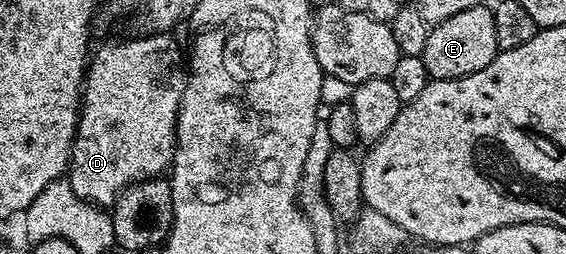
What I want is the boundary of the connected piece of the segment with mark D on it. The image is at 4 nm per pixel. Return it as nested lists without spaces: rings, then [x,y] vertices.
[[[142,33],[136,39],[119,39],[116,43],[107,43],[99,52],[92,54],[89,66],[85,71],[85,86],[81,91],[81,110],[79,113],[79,127],[75,130],[75,144],[71,146],[71,161],[69,164],[69,180],[74,193],[84,201],[95,204],[96,207],[110,208],[127,187],[143,180],[162,176],[170,168],[175,158],[175,126],[179,120],[179,106],[185,93],[185,85],[189,74],[188,64],[185,62],[185,51],[179,48],[179,43],[167,33]]]

